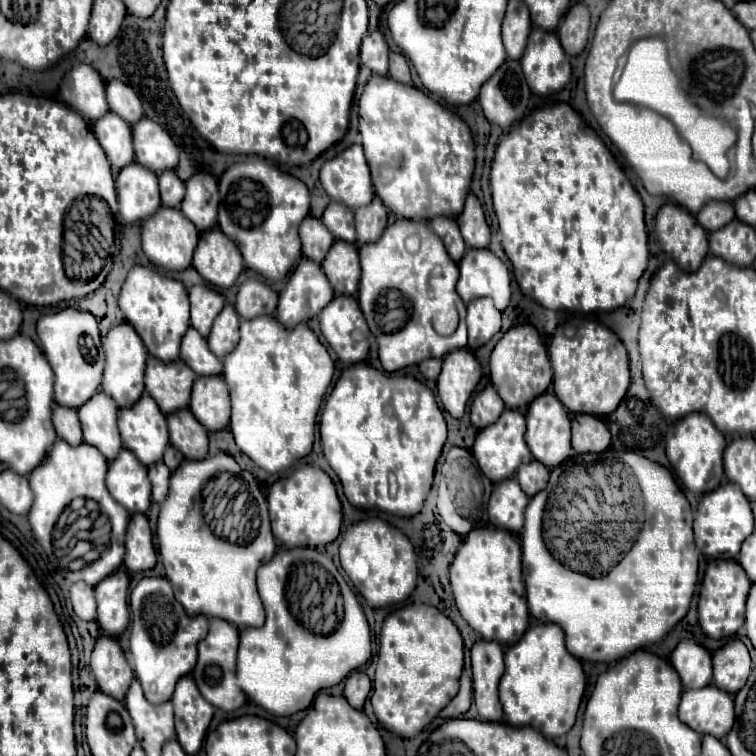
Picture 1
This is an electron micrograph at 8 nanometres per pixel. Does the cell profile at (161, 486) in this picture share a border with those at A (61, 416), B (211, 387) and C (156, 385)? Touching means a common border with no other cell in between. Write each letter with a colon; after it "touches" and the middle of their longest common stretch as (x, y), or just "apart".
A: apart
B: apart
C: apart

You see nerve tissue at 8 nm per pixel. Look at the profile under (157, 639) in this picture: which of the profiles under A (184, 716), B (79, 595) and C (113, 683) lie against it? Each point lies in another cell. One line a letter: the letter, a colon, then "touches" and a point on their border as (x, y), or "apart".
A: touches (176, 684)
B: apart
C: touches (131, 667)

